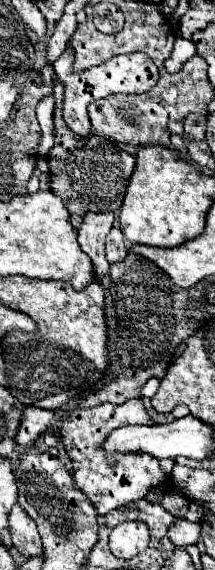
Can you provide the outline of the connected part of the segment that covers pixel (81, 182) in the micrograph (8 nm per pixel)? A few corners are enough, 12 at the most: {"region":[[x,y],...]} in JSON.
{"region":[[54,82],[50,190],[78,230],[86,212],[118,212],[134,156],[78,138]]}

